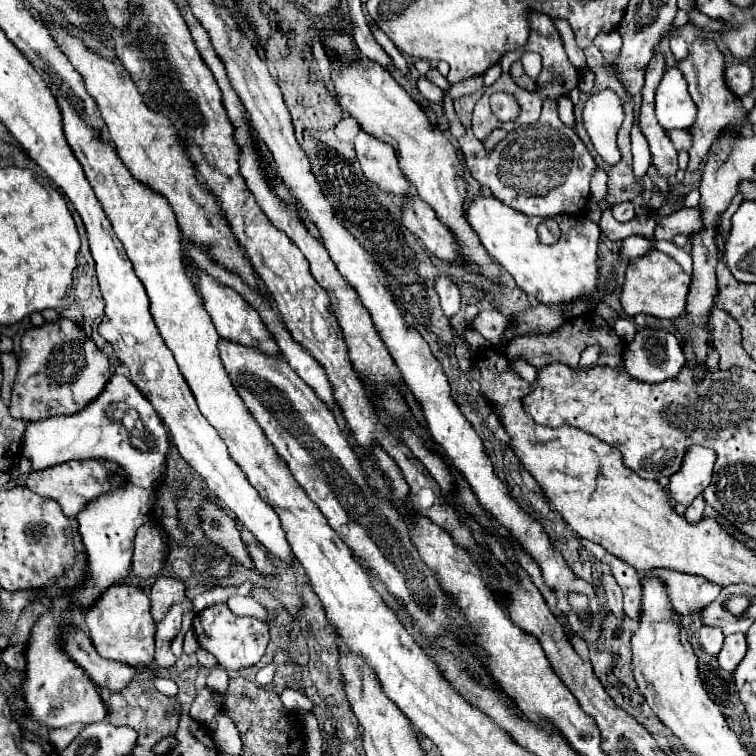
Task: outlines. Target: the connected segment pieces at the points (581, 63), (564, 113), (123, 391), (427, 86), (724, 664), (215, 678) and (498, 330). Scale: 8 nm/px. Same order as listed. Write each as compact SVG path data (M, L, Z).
M554 20L554 24L556 24L556 28L560 30L560 34L562 34L562 38L564 38L564 48L566 48L566 54L568 54L570 62L572 62L580 72L588 70L586 56L584 56L584 52L582 52L582 50L576 46L576 42L574 42L574 32L572 32L572 28L566 24L566 20Z
M560 98L558 100L558 112L560 112L560 120L574 128L574 104L570 102L570 98Z
M120 374L112 376L102 394L80 412L30 422L22 438L22 456L32 460L34 472L68 460L100 458L116 462L120 468L124 468L128 482L146 490L154 490L154 486L162 480L168 448L168 430L164 428L156 410L130 382L130 378Z
M420 76L418 80L416 80L416 88L418 88L418 92L428 100L428 102L434 102L434 104L438 104L438 106L442 106L442 90L440 88L436 88L430 80L426 80L424 76Z
M736 632L732 636L726 636L724 646L718 654L718 664L720 668L734 672L744 656L746 656L746 636L742 632Z
M214 666L210 670L210 676L208 676L208 688L212 690L218 690L218 692L224 692L228 688L228 672L222 668L222 666Z
M480 310L478 316L470 322L470 326L480 332L492 346L498 346L500 336L508 330L508 318L502 316L498 310Z

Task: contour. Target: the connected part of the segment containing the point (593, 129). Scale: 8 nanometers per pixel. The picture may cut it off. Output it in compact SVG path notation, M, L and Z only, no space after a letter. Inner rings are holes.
M612 90L592 94L584 106L584 128L596 152L610 165L621 159L617 148L618 126L622 124L622 102Z

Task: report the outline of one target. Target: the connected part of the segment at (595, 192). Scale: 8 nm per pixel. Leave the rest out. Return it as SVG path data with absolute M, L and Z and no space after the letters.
M598 166L592 174L592 180L590 180L590 192L594 196L594 200L604 200L606 196L606 172Z

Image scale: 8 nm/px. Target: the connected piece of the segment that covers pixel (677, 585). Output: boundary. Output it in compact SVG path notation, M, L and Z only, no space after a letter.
M656 568L642 576L648 578L660 578L660 582L668 588L670 608L674 608L678 614L698 614L702 606L710 604L718 594L720 586L692 574L682 574L676 570Z

